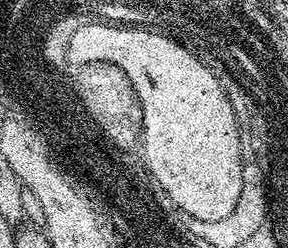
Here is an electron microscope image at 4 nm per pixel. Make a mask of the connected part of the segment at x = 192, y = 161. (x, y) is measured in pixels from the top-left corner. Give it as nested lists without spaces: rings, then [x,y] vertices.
[[[108,22],[89,24],[78,29],[71,36],[69,47],[69,62],[72,64],[83,64],[89,62],[107,62],[111,65],[123,69],[127,77],[130,78],[131,85],[134,86],[135,93],[142,105],[142,133],[143,150],[146,165],[155,177],[156,181],[163,187],[163,192],[167,197],[171,197],[173,204],[181,213],[191,213],[194,217],[199,217],[200,221],[219,221],[221,217],[226,217],[235,208],[235,203],[240,197],[241,189],[241,151],[240,151],[240,131],[237,128],[237,119],[232,111],[231,101],[226,97],[220,83],[216,77],[204,66],[187,61],[187,56],[183,54],[181,48],[174,47],[171,38],[157,34],[154,31],[138,29],[128,25],[110,25]]]

